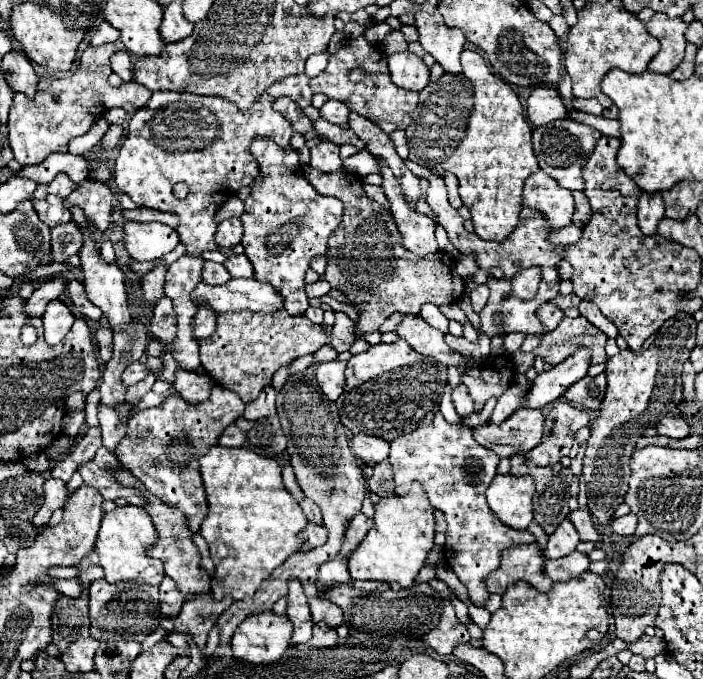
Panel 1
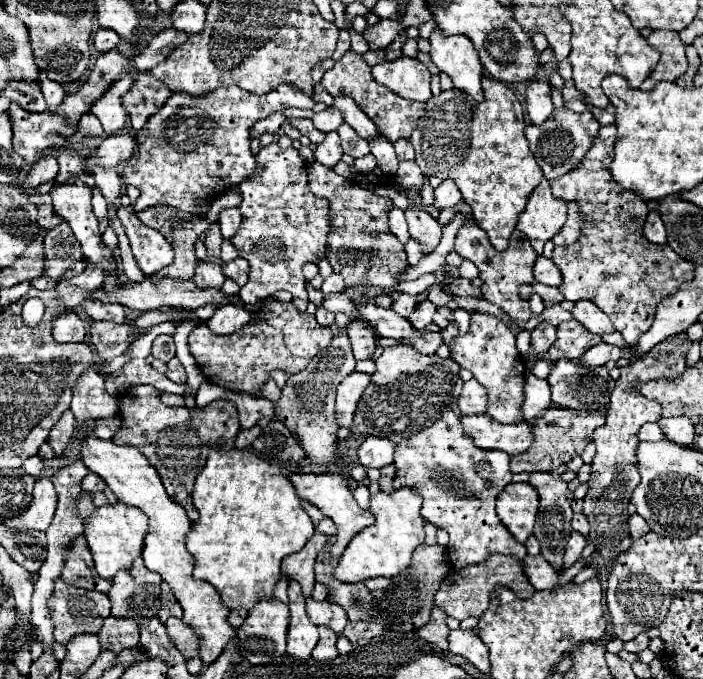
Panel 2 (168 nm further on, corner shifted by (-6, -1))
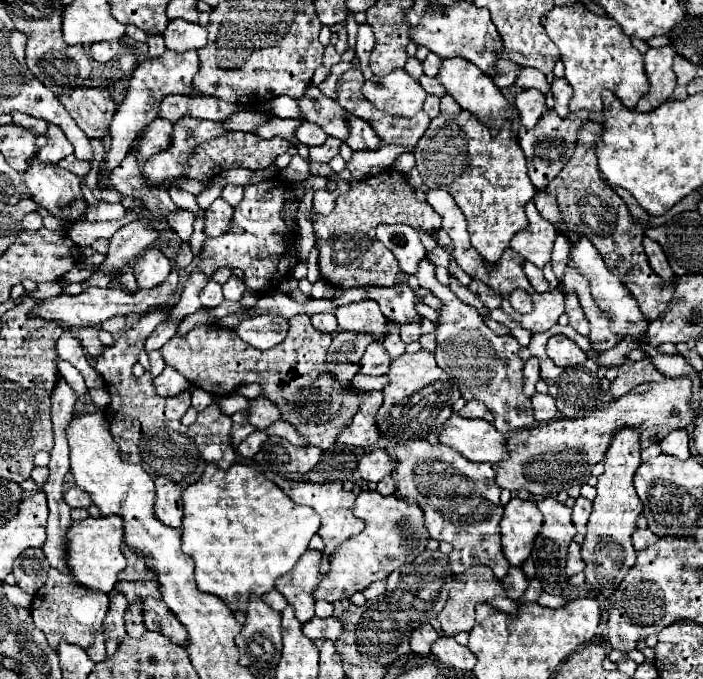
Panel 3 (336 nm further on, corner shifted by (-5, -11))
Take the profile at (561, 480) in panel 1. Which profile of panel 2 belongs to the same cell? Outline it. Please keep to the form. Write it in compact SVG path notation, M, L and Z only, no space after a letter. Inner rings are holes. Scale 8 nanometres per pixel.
M550 471L530 473L528 483L538 491L538 497L540 497L540 509L538 509L538 515L536 515L534 535L538 537L540 545L542 545L542 555L546 557L546 561L562 569L564 567L562 565L564 547L568 543L568 533L572 531L570 519L572 519L572 499L574 499L574 495L568 489L566 481L562 481L562 477L554 477Z

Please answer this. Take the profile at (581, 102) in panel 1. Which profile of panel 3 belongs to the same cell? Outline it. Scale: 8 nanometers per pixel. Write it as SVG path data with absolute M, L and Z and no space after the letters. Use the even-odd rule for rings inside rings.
M559 77L559 79L553 81L551 89L553 89L553 95L555 95L555 107L553 107L553 109L555 109L559 115L567 115L567 113L569 113L567 105L569 105L571 95L573 95L571 85L567 83L565 77Z

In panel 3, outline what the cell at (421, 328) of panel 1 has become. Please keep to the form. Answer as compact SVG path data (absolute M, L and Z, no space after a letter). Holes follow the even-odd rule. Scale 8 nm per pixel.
M359 301L345 307L337 307L335 311L337 323L341 329L347 331L363 331L369 329L375 335L381 335L387 329L387 319L379 311L379 305L375 301Z

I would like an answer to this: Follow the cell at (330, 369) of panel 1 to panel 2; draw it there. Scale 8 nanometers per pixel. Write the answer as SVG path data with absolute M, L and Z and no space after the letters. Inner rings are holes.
M352 371L336 389L336 419L340 427L352 425L352 415L356 409L356 403L360 401L360 395L364 387L370 383L368 373Z

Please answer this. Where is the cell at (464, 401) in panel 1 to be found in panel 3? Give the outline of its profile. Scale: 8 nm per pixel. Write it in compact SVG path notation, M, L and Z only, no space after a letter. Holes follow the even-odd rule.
M469 401L469 403L465 403L465 407L459 411L459 415L465 417L465 419L485 419L485 421L493 423L491 411L487 411L487 407L485 407L483 403L479 403L479 401Z

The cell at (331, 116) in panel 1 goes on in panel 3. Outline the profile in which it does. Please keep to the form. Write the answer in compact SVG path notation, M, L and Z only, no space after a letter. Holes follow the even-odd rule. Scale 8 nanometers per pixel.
M303 121L297 131L295 131L295 139L307 147L315 147L315 145L323 145L327 139L327 133L321 131L321 127L315 127L313 123Z

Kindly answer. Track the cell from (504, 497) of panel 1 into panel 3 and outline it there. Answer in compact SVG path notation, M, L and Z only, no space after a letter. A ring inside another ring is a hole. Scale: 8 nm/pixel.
M513 497L501 519L501 547L505 559L511 567L521 567L533 549L533 541L539 535L539 527L543 525L543 515L533 501L523 501Z

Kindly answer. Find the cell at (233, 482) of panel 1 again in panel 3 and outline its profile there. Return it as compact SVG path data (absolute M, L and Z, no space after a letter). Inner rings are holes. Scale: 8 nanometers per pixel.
M213 463L207 465L203 477L183 493L183 505L183 553L195 561L197 589L223 599L231 611L245 611L251 593L269 593L275 587L275 579L295 567L319 529L319 515L311 511L311 507L293 503L273 481L265 479L263 473L241 463L231 465L227 471Z

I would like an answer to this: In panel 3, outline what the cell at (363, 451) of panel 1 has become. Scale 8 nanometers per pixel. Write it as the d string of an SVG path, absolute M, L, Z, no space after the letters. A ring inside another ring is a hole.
M375 449L361 457L357 471L365 481L379 483L383 477L387 477L393 471L393 467L395 467L395 461L383 449Z

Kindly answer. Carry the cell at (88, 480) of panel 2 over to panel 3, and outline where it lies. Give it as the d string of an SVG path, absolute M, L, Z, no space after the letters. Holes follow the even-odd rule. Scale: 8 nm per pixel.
M69 487L67 491L65 491L65 503L69 505L69 507L81 507L81 509L87 509L89 505L91 505L91 499L89 499L89 495L85 493L85 491L81 491L79 487Z

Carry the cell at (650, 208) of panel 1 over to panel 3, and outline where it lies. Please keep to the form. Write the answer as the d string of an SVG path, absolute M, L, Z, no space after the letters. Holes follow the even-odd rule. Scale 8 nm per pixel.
M645 237L645 239L643 239L643 247L645 247L645 253L647 253L647 259L649 259L651 269L653 269L665 283L671 283L673 277L675 277L675 273L671 271L669 263L667 263L667 259L665 259L665 253L663 253L663 249L659 247L659 243L655 243L655 241L651 241L649 237Z

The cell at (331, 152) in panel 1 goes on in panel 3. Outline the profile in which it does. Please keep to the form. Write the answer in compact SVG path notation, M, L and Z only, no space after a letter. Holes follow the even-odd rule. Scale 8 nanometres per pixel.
M327 139L327 143L323 143L323 145L319 145L319 147L311 147L311 149L309 149L309 157L311 157L313 161L327 163L329 159L333 159L333 157L339 153L339 145L341 145L339 139Z

